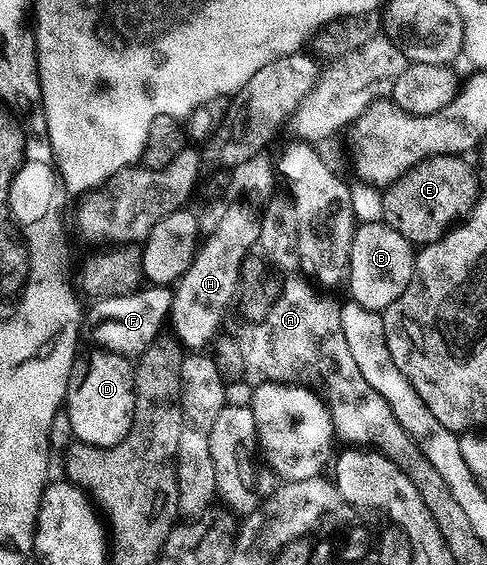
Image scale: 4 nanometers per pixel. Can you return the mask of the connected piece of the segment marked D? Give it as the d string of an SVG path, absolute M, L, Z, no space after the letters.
M95 350L88 358L76 357L71 368L65 409L75 438L86 446L109 448L121 444L131 431L135 412L135 367L132 359L121 354Z

